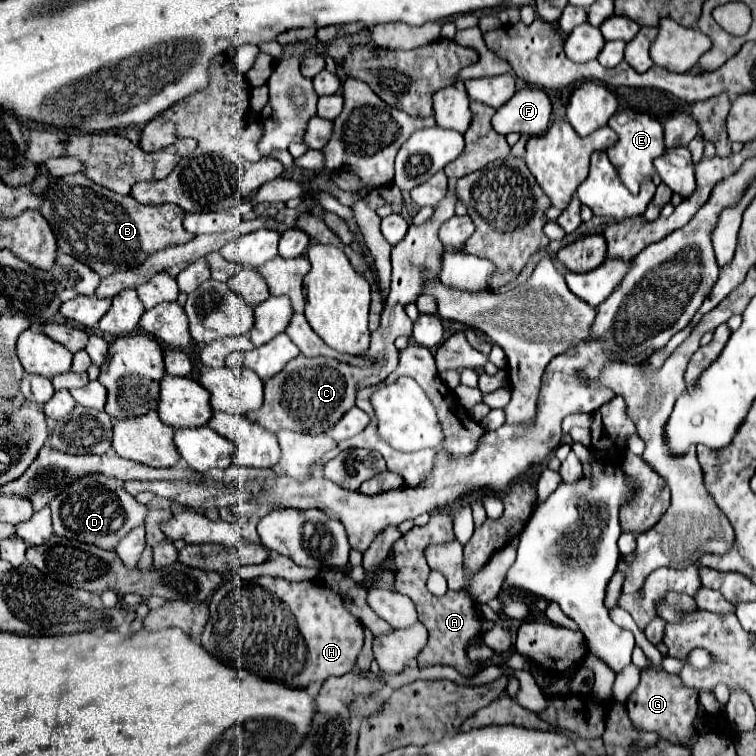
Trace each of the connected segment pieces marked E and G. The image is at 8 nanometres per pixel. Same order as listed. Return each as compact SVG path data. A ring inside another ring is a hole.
M631 109L617 111L609 119L609 127L619 135L617 143L607 149L609 161L617 167L621 181L633 193L637 193L641 181L653 177L653 159L657 159L665 151L665 145L663 145L663 127L661 127L659 121L655 121L647 113L637 113L637 111L631 111Z
M647 667L641 671L641 681L627 699L627 713L639 729L655 731L659 733L659 737L671 739L673 743L679 743L687 735L695 733L693 721L697 717L697 711L699 711L697 691L683 687L679 679L675 679L675 675L653 667Z

